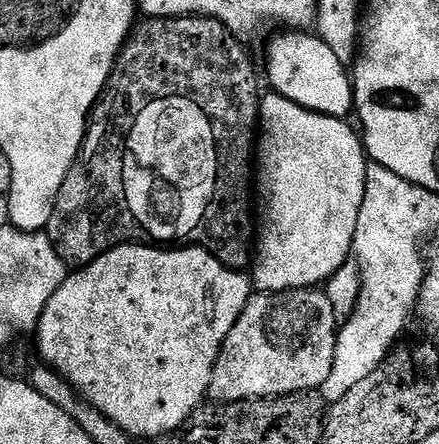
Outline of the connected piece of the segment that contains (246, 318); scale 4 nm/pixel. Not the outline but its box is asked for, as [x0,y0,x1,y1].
[210,288,338,403]

